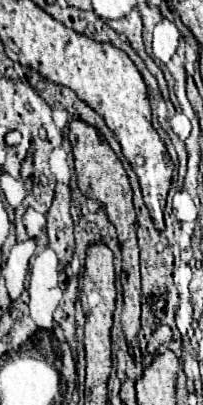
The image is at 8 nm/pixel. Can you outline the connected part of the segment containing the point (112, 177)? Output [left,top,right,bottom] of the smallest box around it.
[69,120,141,348]

